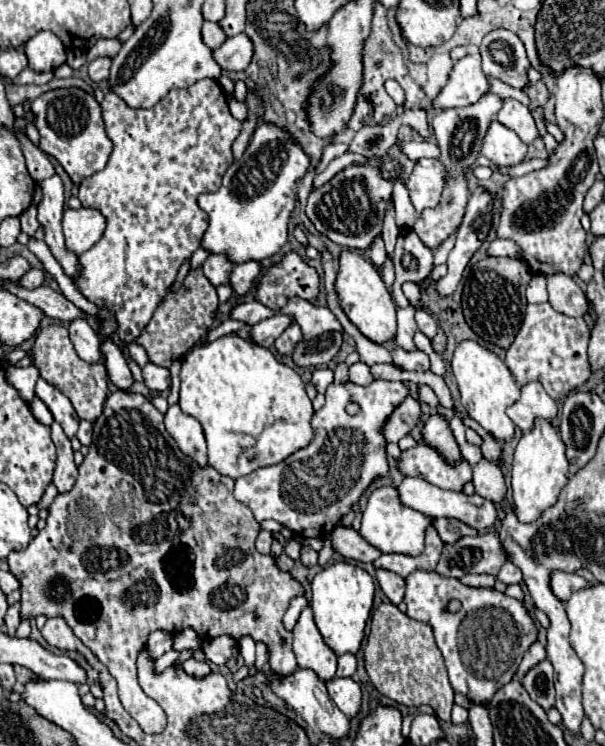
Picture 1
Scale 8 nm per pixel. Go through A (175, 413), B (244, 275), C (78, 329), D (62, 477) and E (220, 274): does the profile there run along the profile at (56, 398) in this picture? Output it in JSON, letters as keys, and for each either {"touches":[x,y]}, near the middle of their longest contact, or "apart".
{"A":"apart","B":"apart","C":"apart","D":{"touches":[62,429]},"E":"apart"}

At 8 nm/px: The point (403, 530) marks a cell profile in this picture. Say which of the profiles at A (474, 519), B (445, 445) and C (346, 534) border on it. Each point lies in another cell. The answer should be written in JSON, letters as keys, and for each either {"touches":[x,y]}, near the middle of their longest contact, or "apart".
{"A":{"touches":[409,506]},"B":"apart","C":{"touches":[368,542]}}

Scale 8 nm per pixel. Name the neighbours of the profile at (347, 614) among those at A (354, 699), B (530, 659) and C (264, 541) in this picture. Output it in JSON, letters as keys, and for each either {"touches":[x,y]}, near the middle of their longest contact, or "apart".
{"A":"apart","B":"apart","C":"apart"}

